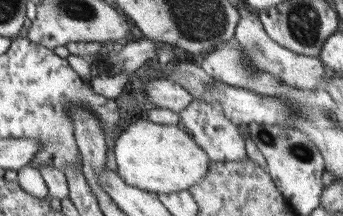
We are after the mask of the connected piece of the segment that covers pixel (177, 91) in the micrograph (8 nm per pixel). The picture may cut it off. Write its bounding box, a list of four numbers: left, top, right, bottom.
[145,80,194,113]

